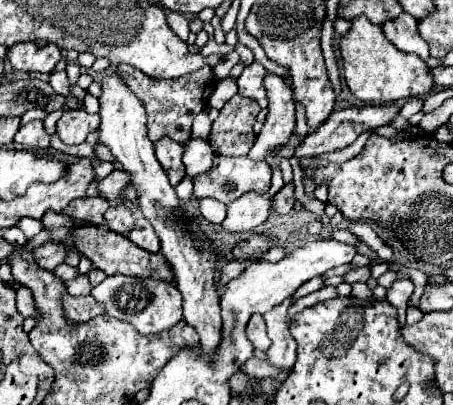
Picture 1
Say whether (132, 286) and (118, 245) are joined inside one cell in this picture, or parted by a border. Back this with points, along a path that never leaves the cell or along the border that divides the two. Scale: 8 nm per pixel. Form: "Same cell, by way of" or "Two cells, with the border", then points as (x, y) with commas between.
Two cells, with the border (105, 276), (121, 273), (122, 275), (139, 277), (140, 279), (152, 278), (162, 281), (175, 282)

